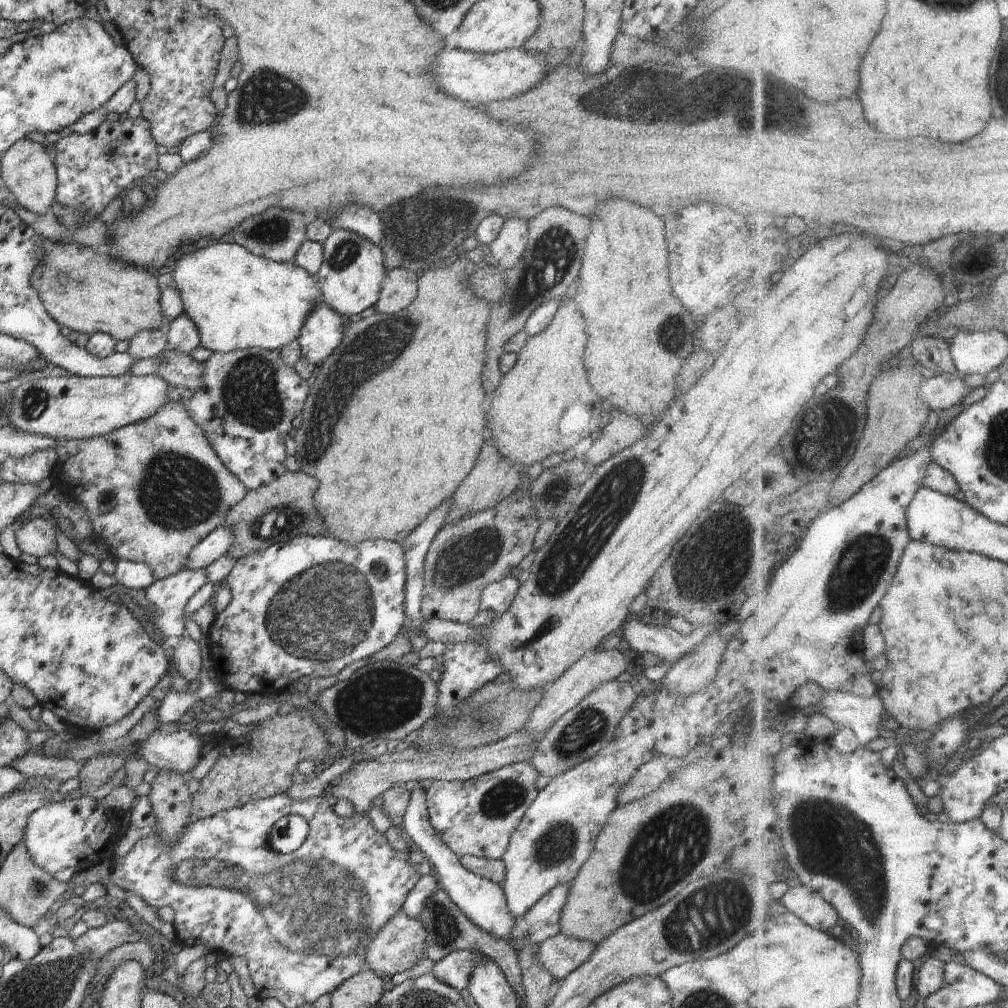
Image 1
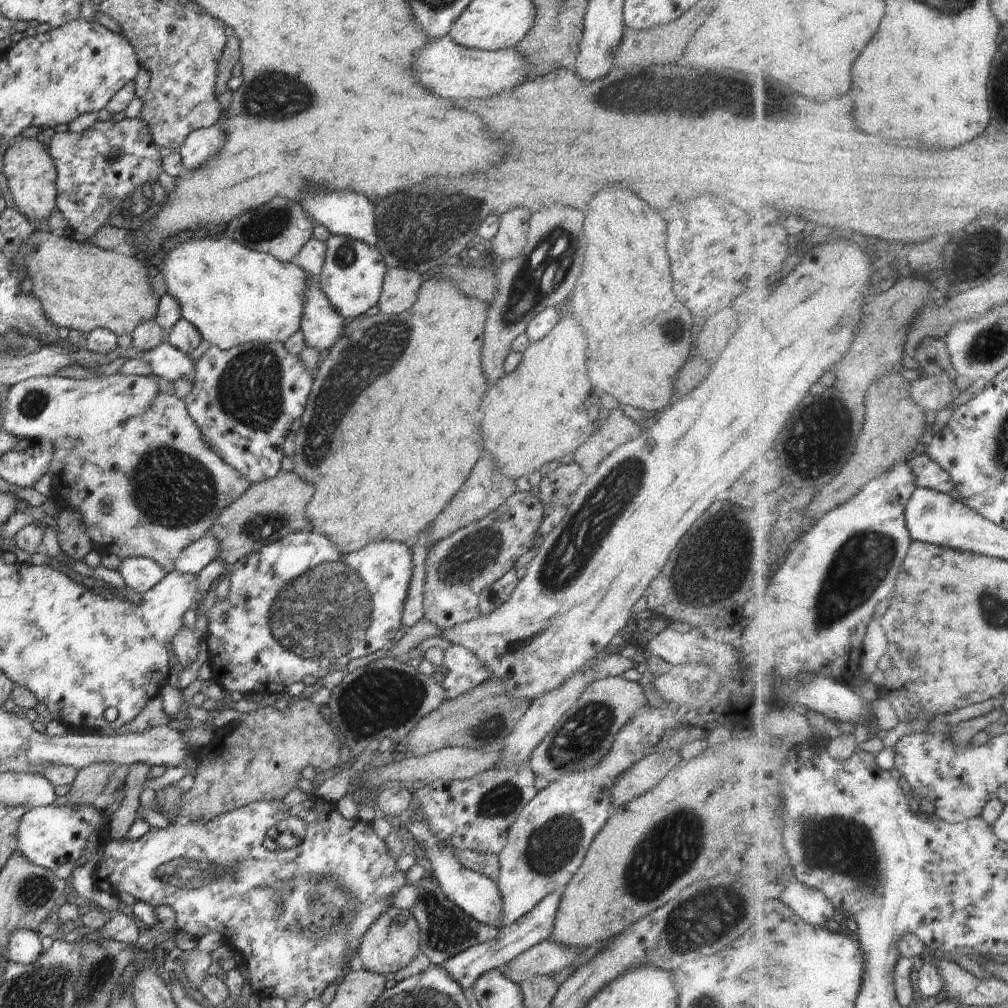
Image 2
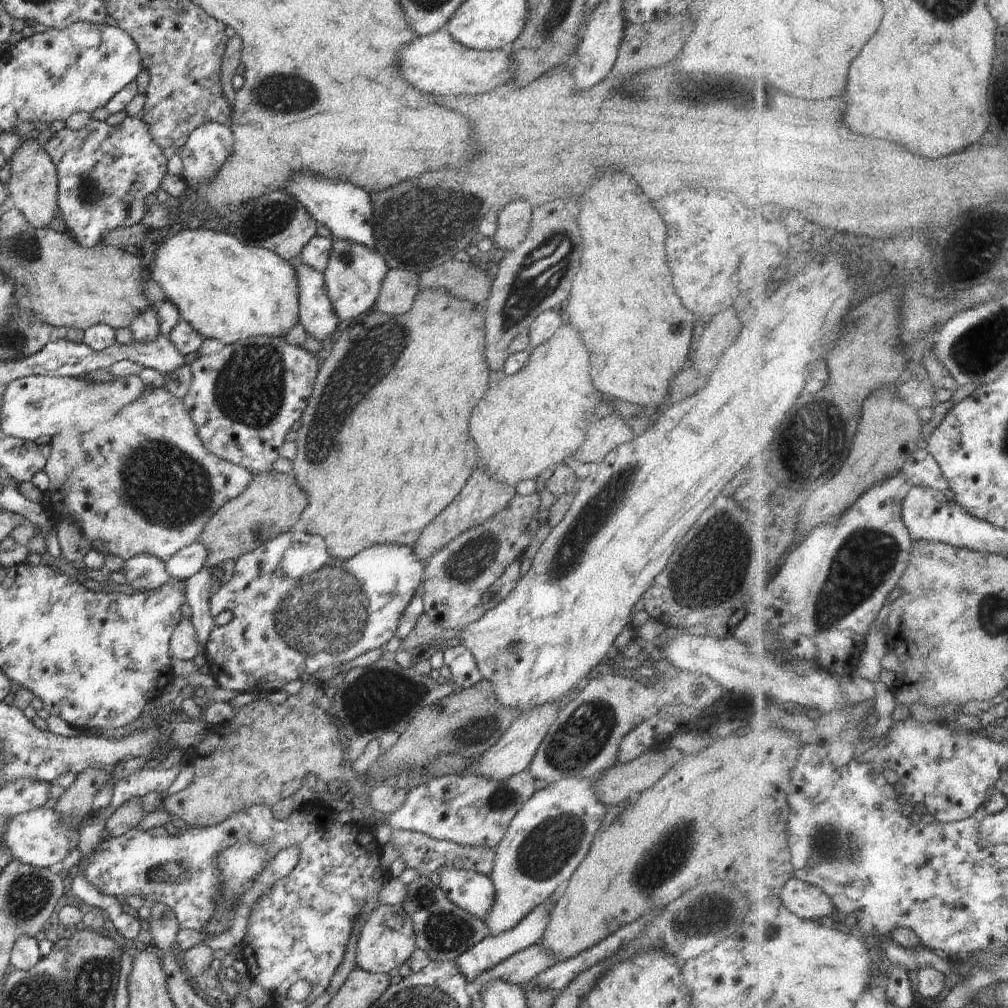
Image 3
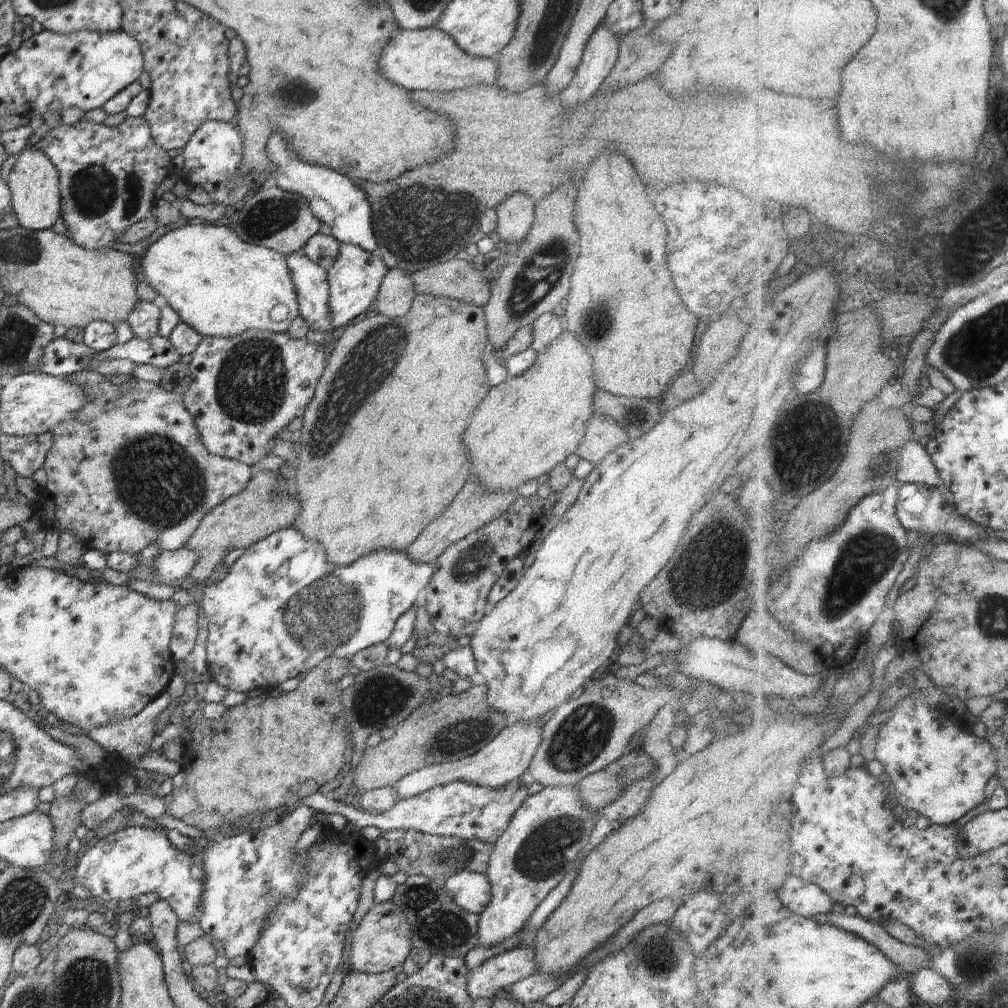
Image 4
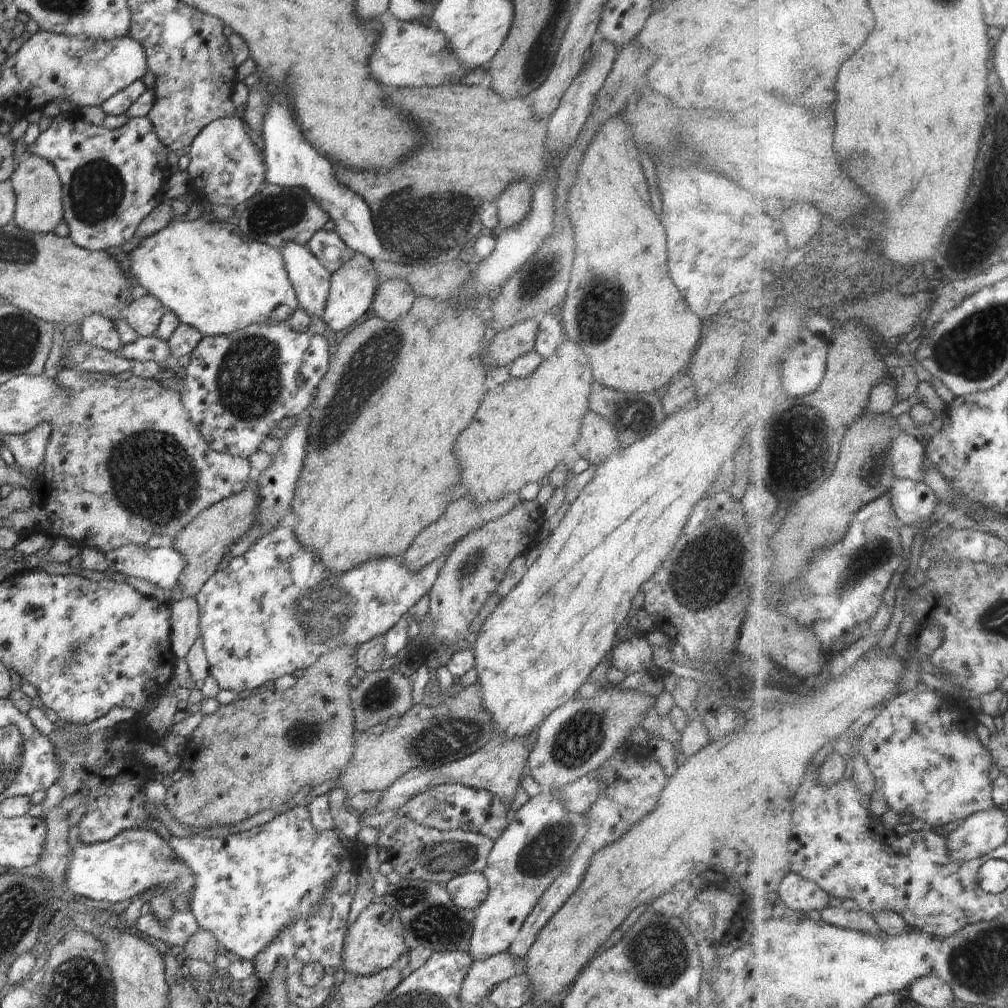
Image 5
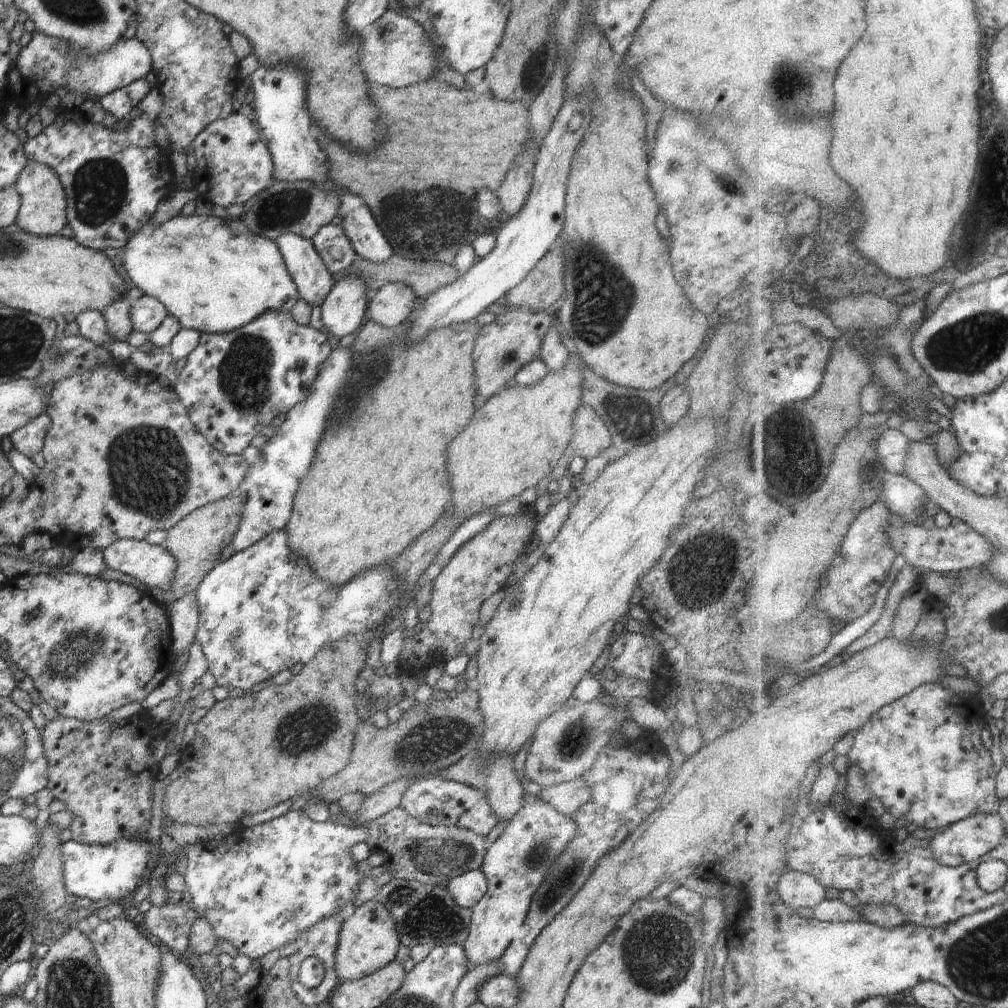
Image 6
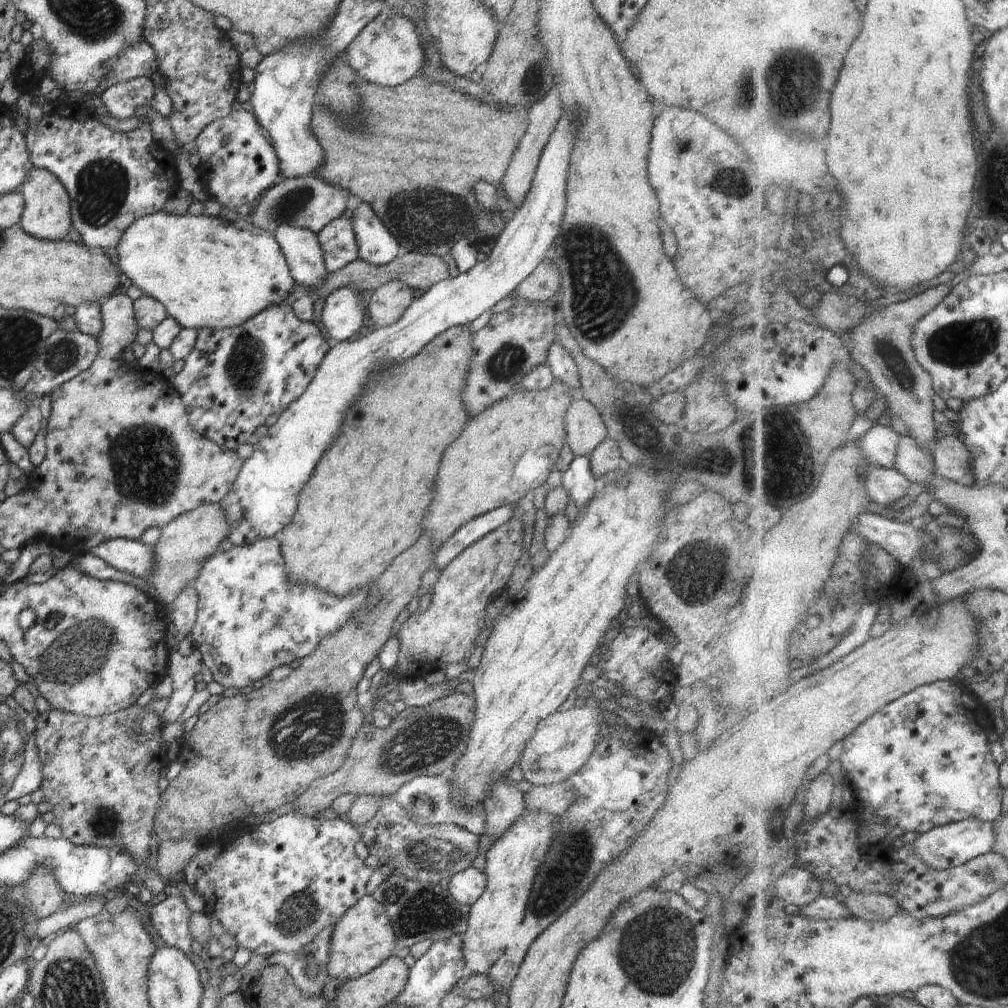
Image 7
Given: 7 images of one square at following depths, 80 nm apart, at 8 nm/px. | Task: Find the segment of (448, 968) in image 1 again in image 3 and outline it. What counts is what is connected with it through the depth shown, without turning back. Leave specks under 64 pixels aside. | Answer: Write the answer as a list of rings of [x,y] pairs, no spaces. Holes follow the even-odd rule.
[[[550,901],[543,902],[524,916],[514,928],[499,932],[497,935],[484,937],[478,944],[468,947],[458,958],[455,958],[452,962],[459,968],[460,974],[463,975],[466,982],[474,983],[483,972],[494,968],[498,963],[510,958],[513,954],[538,943],[547,927],[553,906],[554,904]]]

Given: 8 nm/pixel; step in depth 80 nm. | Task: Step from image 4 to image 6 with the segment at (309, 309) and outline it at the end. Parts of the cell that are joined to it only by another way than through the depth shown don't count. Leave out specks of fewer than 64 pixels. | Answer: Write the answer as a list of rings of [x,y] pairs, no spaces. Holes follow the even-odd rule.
[[[292,233],[280,235],[276,246],[282,253],[286,268],[305,303],[320,306],[334,285],[331,273],[316,252],[311,239]]]

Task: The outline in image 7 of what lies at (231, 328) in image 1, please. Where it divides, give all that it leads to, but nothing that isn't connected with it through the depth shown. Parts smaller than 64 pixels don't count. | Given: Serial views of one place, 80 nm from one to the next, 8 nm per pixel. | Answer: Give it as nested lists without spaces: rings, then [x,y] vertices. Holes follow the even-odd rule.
[[[158,211],[143,217],[137,218],[136,222],[132,223],[132,226],[128,227],[128,230],[121,236],[117,251],[113,255],[115,263],[119,265],[121,270],[132,280],[133,285],[142,290],[144,295],[151,296],[156,300],[159,300],[167,310],[170,317],[175,318],[183,329],[200,330],[203,328],[209,328],[214,330],[227,329],[240,326],[247,320],[250,320],[253,316],[256,316],[259,312],[262,312],[270,305],[281,305],[284,302],[291,301],[297,295],[297,284],[290,274],[286,259],[283,255],[283,250],[280,250],[280,245],[276,242],[274,235],[262,230],[242,230],[242,228],[236,228],[232,222],[227,221],[221,217],[213,217],[209,215],[173,215],[167,212]]]

